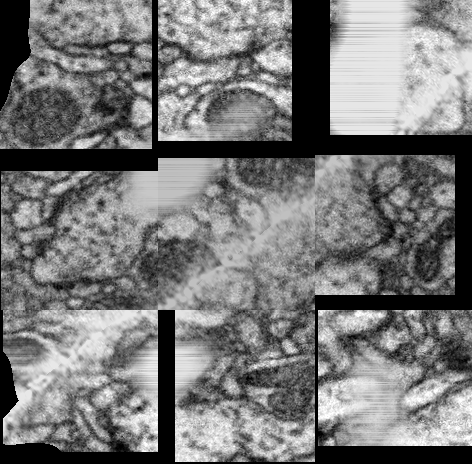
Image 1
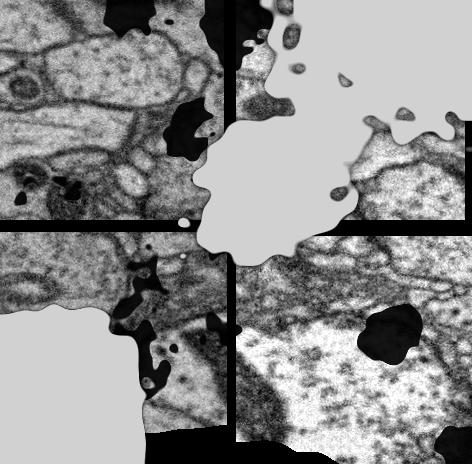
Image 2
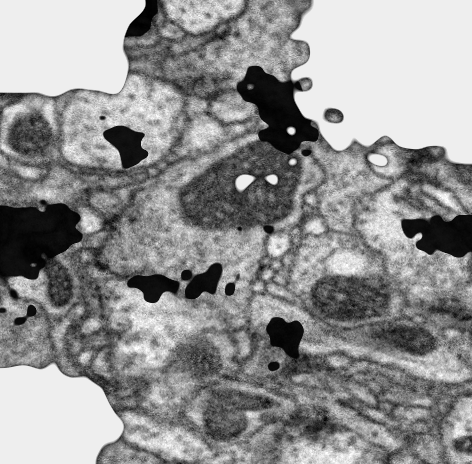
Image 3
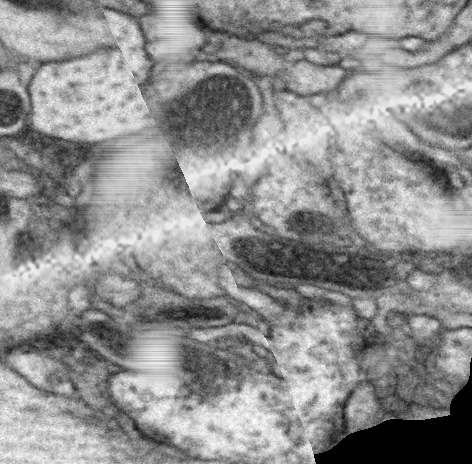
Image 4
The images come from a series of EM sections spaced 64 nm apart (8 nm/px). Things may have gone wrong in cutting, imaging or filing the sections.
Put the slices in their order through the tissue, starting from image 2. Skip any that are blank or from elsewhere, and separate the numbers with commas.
2, 4, 1, 3

